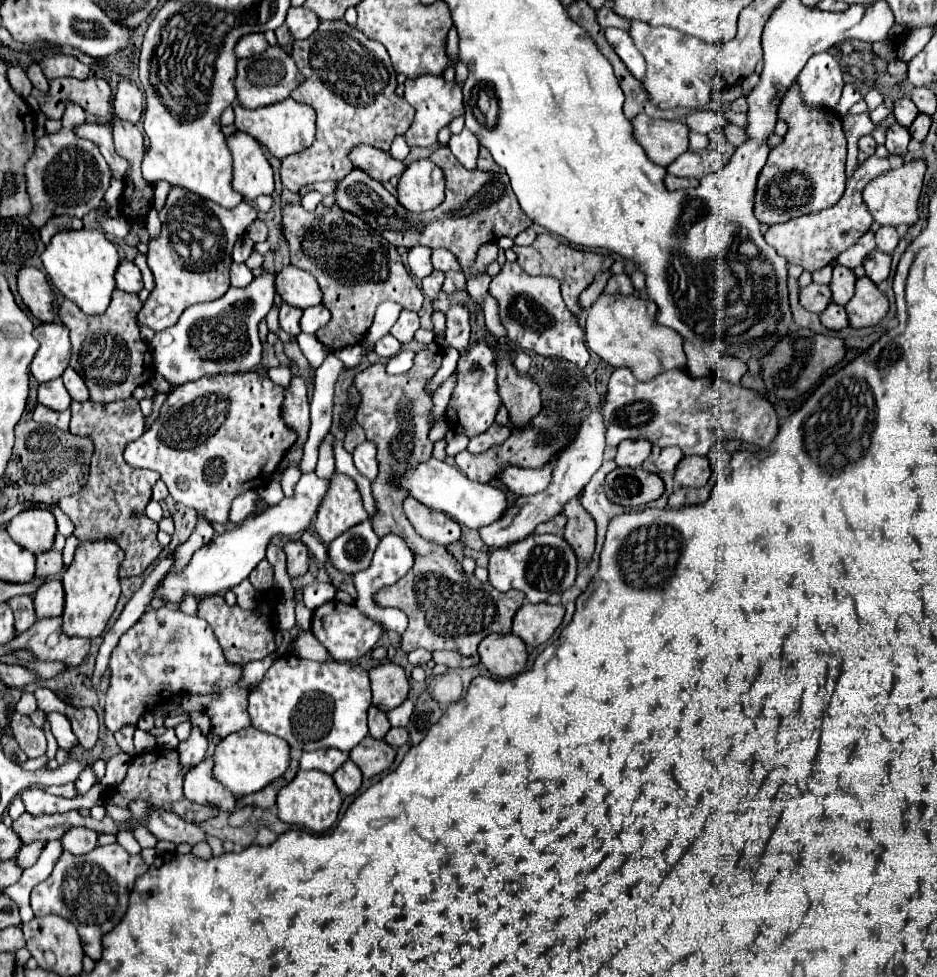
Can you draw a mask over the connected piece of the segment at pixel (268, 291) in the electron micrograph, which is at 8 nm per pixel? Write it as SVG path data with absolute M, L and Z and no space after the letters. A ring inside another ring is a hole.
M266 272L254 278L248 288L230 288L222 298L190 306L180 316L176 326L154 334L150 340L152 358L156 370L172 384L182 386L186 382L198 380L202 376L216 374L240 374L256 370L260 366L262 344L258 338L258 322L266 318L274 300L274 274Z

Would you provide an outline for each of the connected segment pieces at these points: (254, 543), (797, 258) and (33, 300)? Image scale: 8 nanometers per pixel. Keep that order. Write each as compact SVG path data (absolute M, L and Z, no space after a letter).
M316 472L302 474L298 484L294 486L292 496L284 496L278 504L272 504L272 506L264 508L262 512L248 516L234 530L228 530L222 536L216 536L212 542L208 542L206 546L202 546L200 550L194 552L190 564L182 572L172 570L162 582L160 598L166 600L168 606L176 608L184 594L204 598L204 596L212 596L212 594L220 594L220 592L224 594L232 586L240 584L258 566L258 562L264 560L266 548L274 536L294 536L294 534L310 528L328 488L330 488L330 480L318 478Z
M872 156L868 158L862 166L856 168L854 176L846 182L846 192L840 198L840 202L828 210L820 210L816 214L806 214L800 218L794 218L792 222L780 224L780 226L770 226L768 232L764 234L766 242L776 248L780 256L788 260L788 264L798 264L806 272L814 272L824 268L826 264L834 262L838 254L842 254L846 248L850 248L872 224L872 214L868 212L868 206L862 200L862 190L864 186L874 180L878 174L884 174L890 170L888 158L878 158Z
M22 268L18 274L18 292L22 296L22 302L38 320L58 320L58 302L44 272L38 268Z

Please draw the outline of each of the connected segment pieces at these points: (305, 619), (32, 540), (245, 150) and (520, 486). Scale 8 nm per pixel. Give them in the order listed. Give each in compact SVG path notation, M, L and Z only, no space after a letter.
M296 590L296 600L298 600L298 606L296 606L296 626L292 630L292 640L296 640L298 634L308 632L310 630L310 622L312 622L312 612L302 606L302 590Z
M34 508L12 518L6 530L16 544L20 544L22 548L34 554L40 554L40 552L48 552L54 544L56 520L48 510Z
M234 132L230 134L228 146L234 158L234 190L238 190L246 202L254 202L260 194L272 194L272 166L268 164L260 144L250 134Z
M552 464L544 466L544 468L518 468L518 466L504 466L496 478L504 484L506 490L510 490L516 496L524 496L524 494L538 494L542 492L552 474Z

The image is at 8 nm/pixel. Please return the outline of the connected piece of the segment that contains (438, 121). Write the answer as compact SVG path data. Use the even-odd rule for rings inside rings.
M420 76L414 80L406 80L404 86L404 98L416 108L416 118L406 132L408 146L434 146L438 142L438 130L448 126L456 116L464 114L462 86L458 86L456 82L446 84L444 78L436 76Z

